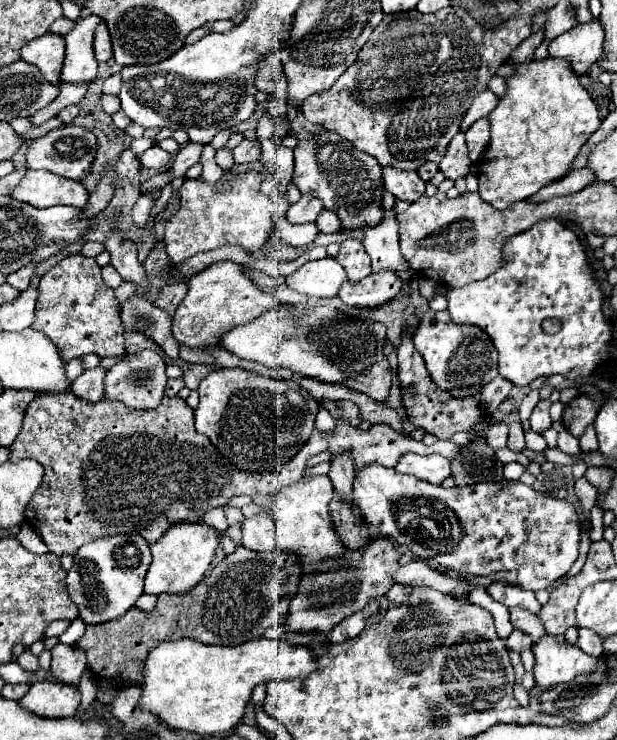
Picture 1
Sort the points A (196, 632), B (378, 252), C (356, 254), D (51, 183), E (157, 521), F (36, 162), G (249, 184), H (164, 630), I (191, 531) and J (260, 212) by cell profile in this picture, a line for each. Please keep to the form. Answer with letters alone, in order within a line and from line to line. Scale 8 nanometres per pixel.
A H
B
C
D
E
F
G J
I

